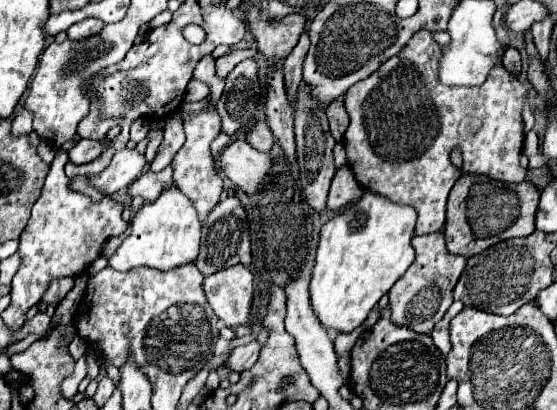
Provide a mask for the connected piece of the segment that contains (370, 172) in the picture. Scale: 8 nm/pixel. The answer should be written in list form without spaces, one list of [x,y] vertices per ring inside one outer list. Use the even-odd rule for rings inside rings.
[[[419,30],[407,42],[401,54],[383,62],[373,76],[353,84],[343,98],[351,118],[343,144],[357,182],[369,192],[381,194],[397,204],[413,206],[419,214],[415,234],[431,234],[443,228],[447,196],[461,174],[487,174],[493,180],[503,180],[509,184],[521,182],[527,174],[527,170],[519,166],[525,140],[521,110],[527,94],[519,78],[509,74],[503,64],[497,64],[481,86],[445,86],[439,80],[439,60],[441,46],[435,42],[433,32]],[[455,148],[461,150],[463,170],[453,166],[449,160]]]

